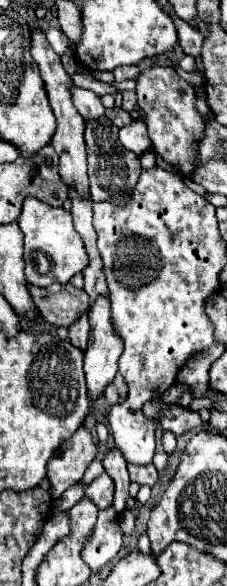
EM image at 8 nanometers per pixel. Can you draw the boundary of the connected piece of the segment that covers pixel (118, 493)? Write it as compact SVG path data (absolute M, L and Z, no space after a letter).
M113 447L107 451L105 459L103 459L103 467L109 473L109 477L115 481L115 499L113 499L113 507L117 513L125 511L125 503L129 499L129 473L127 473L127 461L123 457L123 453Z

